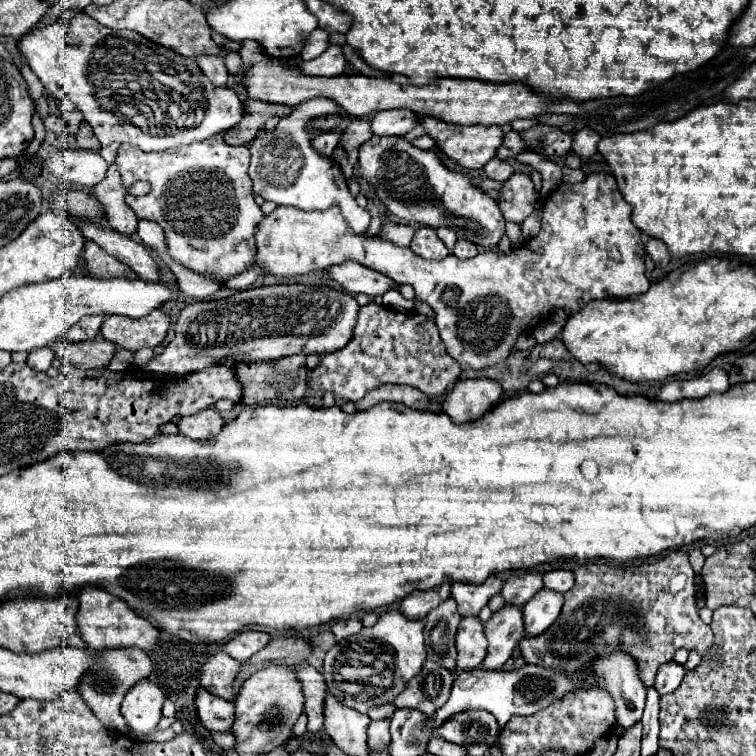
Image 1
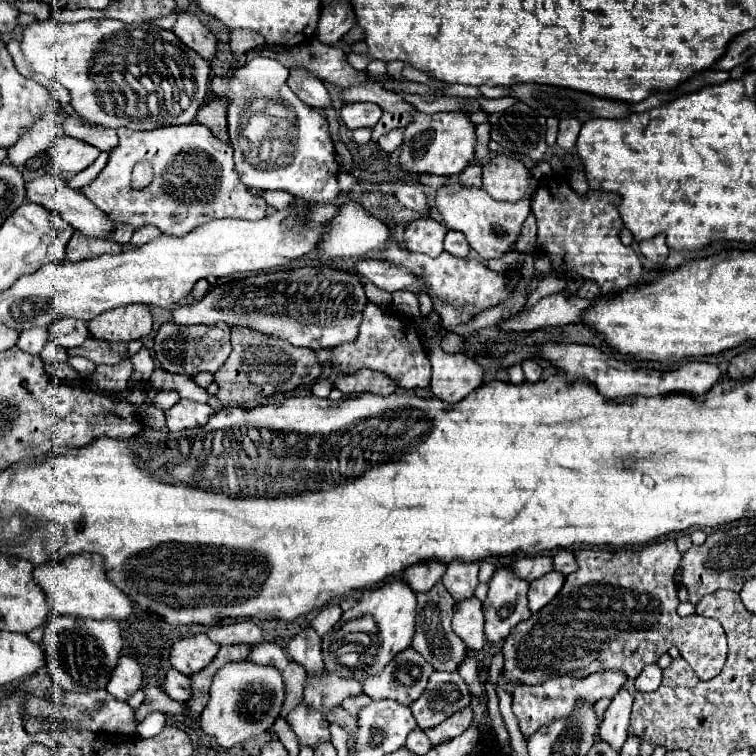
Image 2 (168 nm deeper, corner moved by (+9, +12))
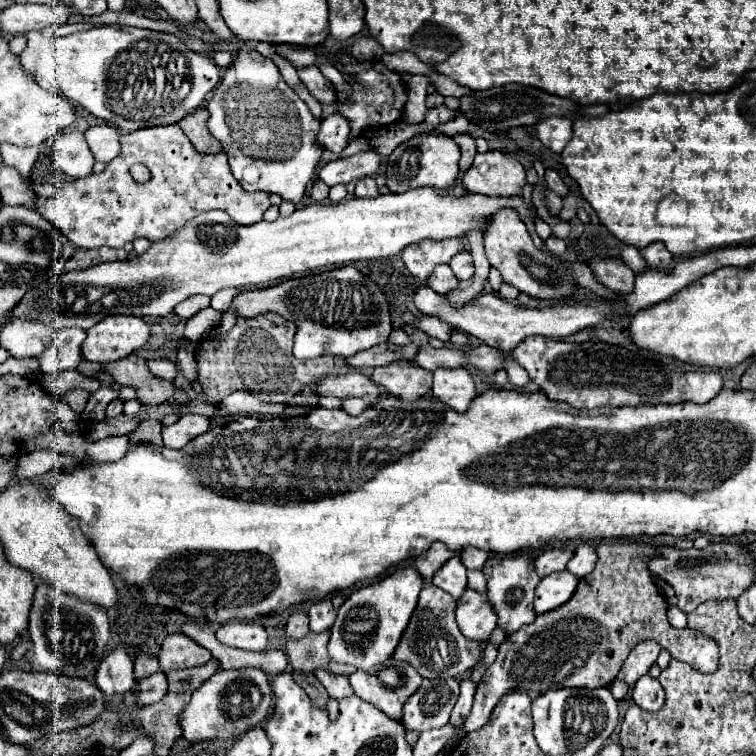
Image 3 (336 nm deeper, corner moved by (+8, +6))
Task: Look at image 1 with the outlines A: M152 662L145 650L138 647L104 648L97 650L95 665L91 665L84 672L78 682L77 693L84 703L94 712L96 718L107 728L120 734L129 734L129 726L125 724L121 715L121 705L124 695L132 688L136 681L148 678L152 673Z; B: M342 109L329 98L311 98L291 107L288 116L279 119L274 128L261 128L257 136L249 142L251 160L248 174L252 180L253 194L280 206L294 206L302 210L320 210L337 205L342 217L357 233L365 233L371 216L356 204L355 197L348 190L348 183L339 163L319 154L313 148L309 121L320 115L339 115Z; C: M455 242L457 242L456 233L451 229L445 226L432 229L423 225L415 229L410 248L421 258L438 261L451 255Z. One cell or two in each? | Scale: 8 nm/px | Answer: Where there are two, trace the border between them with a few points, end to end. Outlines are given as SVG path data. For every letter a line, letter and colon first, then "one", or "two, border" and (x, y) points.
A: one
B: one
C: two, border (435, 229), (436, 235), (450, 250)

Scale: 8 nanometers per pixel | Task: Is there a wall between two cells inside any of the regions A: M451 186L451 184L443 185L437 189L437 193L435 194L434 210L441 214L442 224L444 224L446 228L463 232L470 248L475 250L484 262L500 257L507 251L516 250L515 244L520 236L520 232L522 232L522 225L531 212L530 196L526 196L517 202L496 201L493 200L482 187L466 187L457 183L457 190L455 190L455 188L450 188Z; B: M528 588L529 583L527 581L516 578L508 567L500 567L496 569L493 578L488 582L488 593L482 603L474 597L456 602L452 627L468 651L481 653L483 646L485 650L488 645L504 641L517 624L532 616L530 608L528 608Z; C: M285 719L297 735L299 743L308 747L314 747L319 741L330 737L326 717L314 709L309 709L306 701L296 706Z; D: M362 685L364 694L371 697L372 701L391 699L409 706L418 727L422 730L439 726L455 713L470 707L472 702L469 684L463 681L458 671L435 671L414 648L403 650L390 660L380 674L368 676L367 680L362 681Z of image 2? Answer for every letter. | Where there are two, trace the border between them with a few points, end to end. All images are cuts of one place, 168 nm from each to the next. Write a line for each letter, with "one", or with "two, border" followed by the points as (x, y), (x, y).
A: one
B: two, border (482, 603), (483, 632), (487, 645)
C: one
D: two, border (435, 671), (428, 678), (426, 686), (411, 706)

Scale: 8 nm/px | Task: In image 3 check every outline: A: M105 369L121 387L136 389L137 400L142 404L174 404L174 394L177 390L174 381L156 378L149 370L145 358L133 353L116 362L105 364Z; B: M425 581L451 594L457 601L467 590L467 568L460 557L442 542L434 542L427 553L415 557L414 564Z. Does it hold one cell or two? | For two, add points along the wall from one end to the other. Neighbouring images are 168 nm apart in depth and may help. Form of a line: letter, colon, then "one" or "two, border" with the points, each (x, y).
A: one
B: two, border (455, 555), (450, 557), (431, 576), (431, 580)

